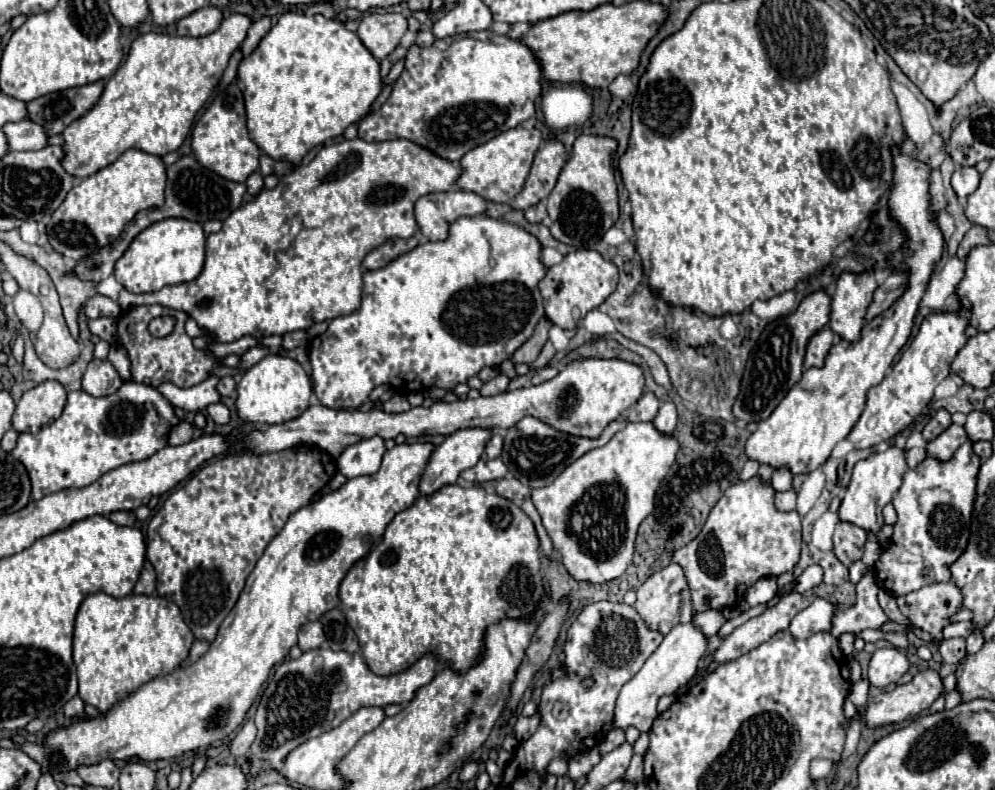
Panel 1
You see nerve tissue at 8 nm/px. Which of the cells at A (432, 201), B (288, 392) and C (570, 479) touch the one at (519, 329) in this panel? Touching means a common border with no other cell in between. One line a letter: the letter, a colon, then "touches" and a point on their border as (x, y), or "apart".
A: touches (451, 224)
B: touches (312, 382)
C: apart

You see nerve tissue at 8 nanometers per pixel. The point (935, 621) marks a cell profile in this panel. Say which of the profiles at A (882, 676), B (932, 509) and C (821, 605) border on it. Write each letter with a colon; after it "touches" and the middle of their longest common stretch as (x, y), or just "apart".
A: apart
B: touches (922, 587)
C: apart

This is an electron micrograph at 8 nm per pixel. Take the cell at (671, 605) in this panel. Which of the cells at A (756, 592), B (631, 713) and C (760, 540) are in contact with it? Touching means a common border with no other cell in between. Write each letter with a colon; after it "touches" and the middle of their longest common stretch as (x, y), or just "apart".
A: apart
B: touches (676, 625)
C: touches (687, 584)

